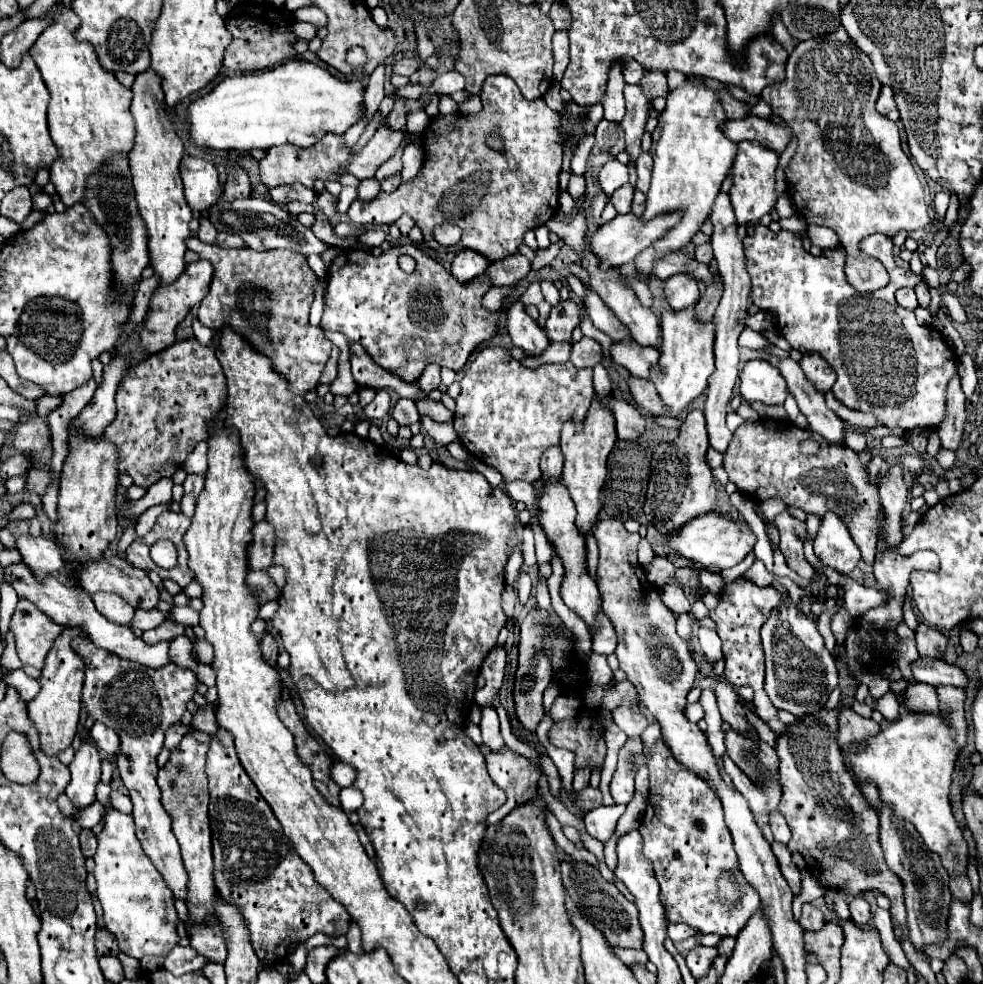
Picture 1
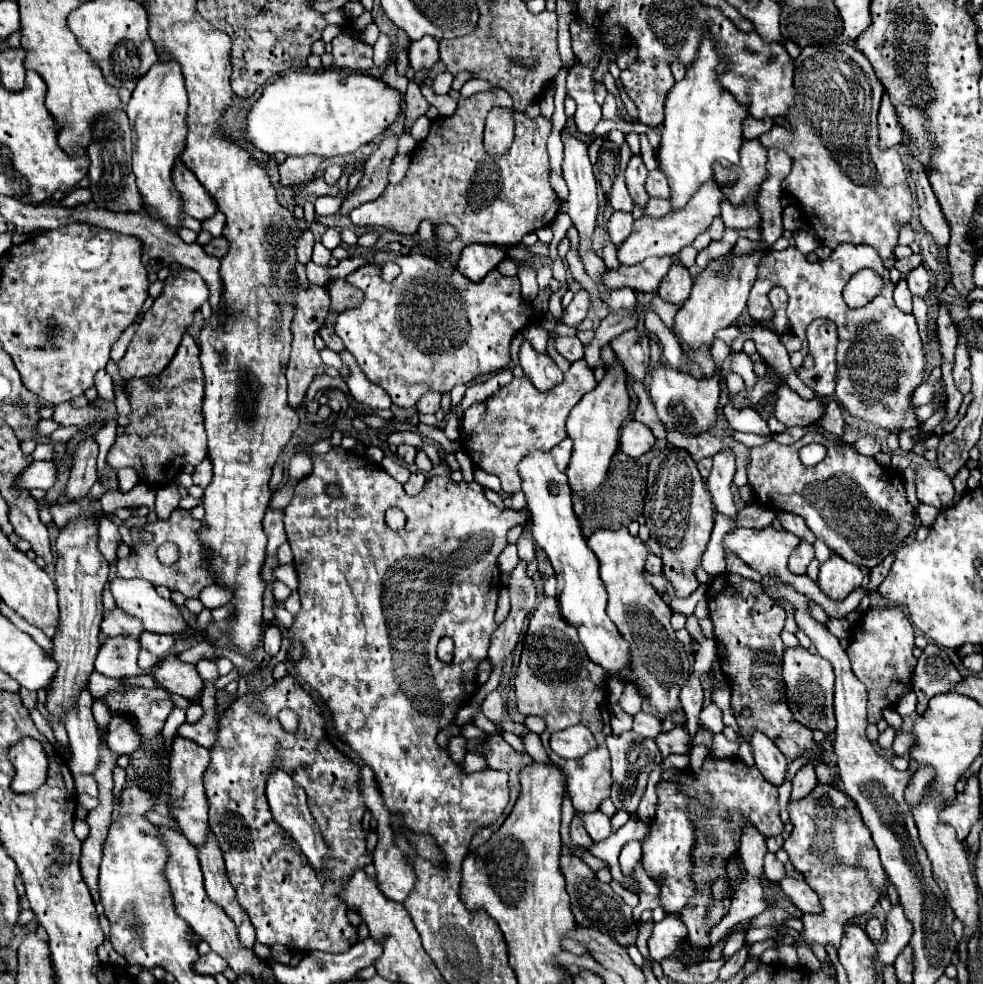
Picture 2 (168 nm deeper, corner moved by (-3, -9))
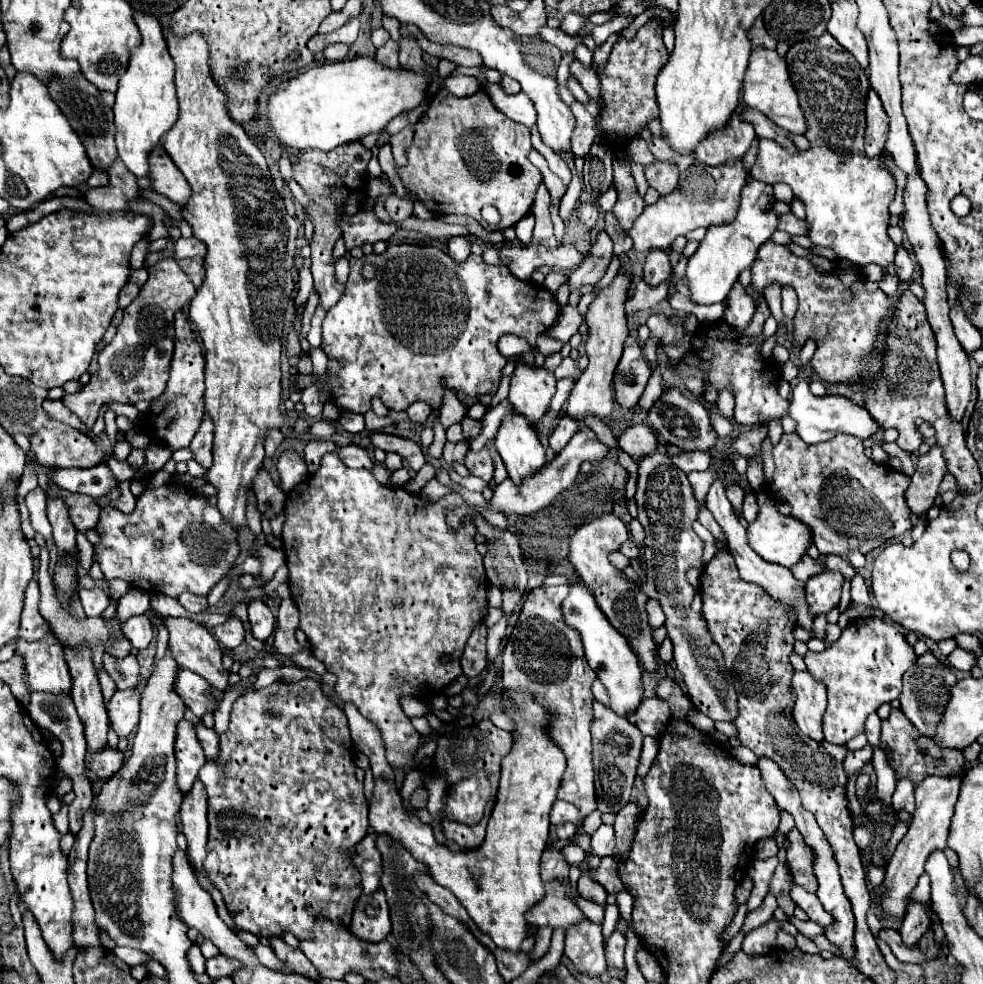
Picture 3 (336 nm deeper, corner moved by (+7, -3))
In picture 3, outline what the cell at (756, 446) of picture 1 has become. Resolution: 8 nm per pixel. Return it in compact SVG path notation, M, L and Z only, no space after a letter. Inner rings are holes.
M783 433L777 447L773 447L773 459L777 469L771 483L771 495L787 501L793 507L791 515L815 529L813 541L819 553L837 553L845 557L851 549L859 549L867 555L869 551L905 535L911 529L911 511L903 505L903 493L909 485L909 477L893 471L889 465L871 463L871 459L863 453L863 443L857 437L839 435L825 443L807 445L797 433Z

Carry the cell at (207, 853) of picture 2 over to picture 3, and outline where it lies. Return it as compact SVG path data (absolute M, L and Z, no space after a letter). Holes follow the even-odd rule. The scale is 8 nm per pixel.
M199 779L193 783L189 793L185 793L185 797L183 797L181 831L185 833L185 837L189 841L189 855L191 855L193 863L197 865L201 875L207 877L207 873L203 873L203 857L207 855L207 791L205 791L205 785Z

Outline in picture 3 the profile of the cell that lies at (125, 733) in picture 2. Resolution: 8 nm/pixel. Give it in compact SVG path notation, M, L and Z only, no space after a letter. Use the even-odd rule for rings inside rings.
M139 689L115 691L113 699L109 701L107 705L109 719L119 737L127 737L139 723L139 701L141 701Z

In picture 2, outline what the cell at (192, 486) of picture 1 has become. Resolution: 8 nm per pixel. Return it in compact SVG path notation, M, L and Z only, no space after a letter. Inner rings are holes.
M205 459L205 461L199 463L199 465L195 467L195 471L193 471L193 485L199 485L199 487L205 489L205 487L211 483L211 475L213 475L211 463L209 463L209 459Z

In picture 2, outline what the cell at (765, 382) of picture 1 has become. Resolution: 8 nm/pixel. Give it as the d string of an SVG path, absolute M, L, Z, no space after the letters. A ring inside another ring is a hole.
M783 385L775 391L773 415L775 415L777 421L781 421L787 427L793 427L793 425L805 427L805 425L811 425L811 423L819 421L823 417L825 407L821 407L821 411L817 411L817 407L821 407L821 403L801 399L787 385Z

